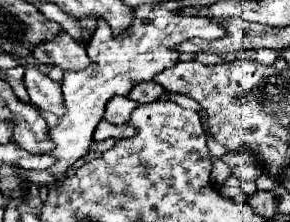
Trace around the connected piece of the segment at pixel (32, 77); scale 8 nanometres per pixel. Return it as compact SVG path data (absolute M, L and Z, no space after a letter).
M27 68L25 70L25 86L27 86L33 106L49 110L57 116L63 114L63 96L61 96L59 82L53 82L47 74L43 74L37 68Z

